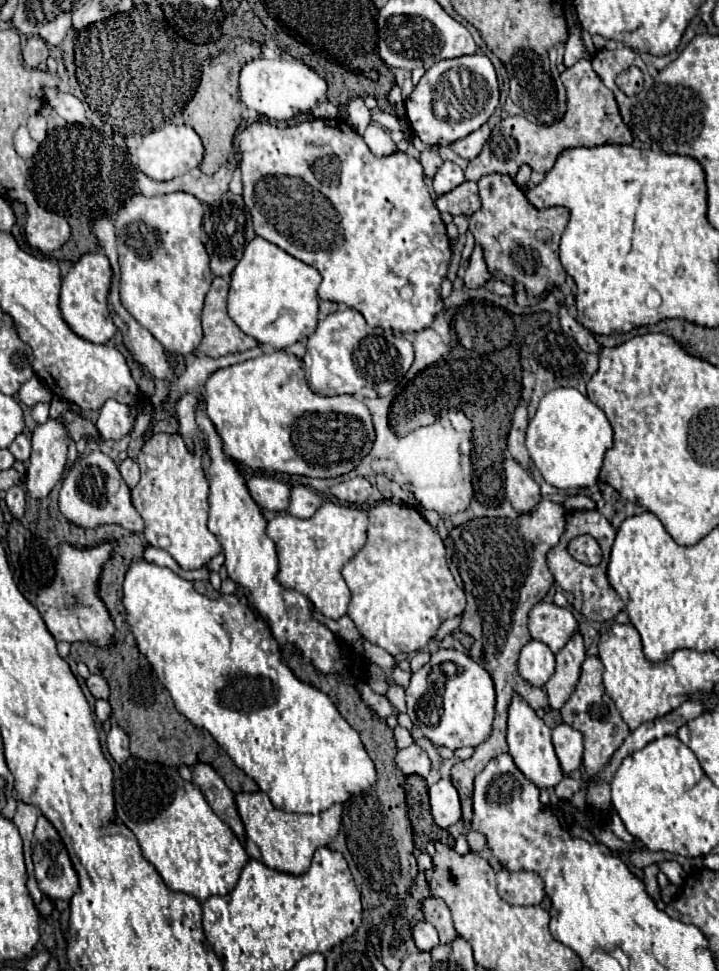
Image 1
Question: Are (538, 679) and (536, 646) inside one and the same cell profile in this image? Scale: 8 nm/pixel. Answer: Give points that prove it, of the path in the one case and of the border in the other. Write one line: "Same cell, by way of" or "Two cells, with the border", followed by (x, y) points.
Same cell, by way of (537, 663)

